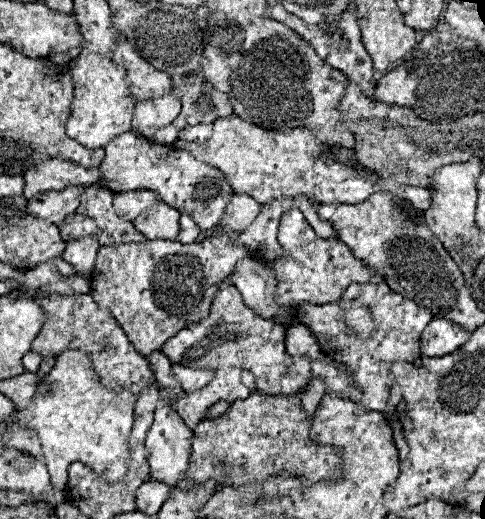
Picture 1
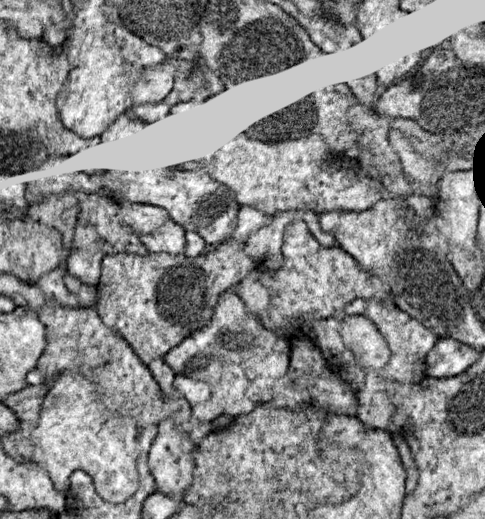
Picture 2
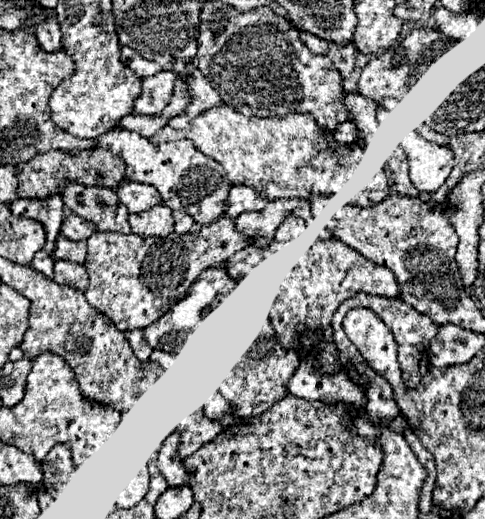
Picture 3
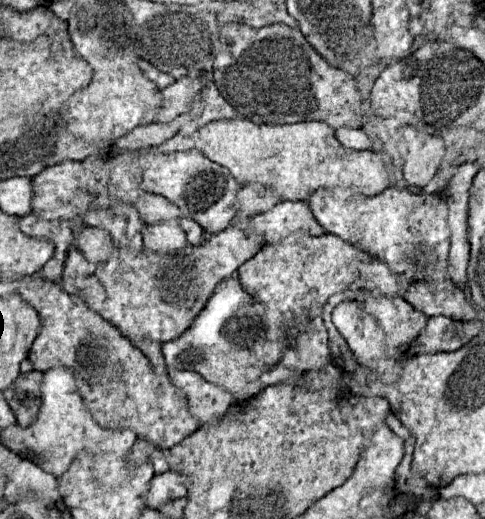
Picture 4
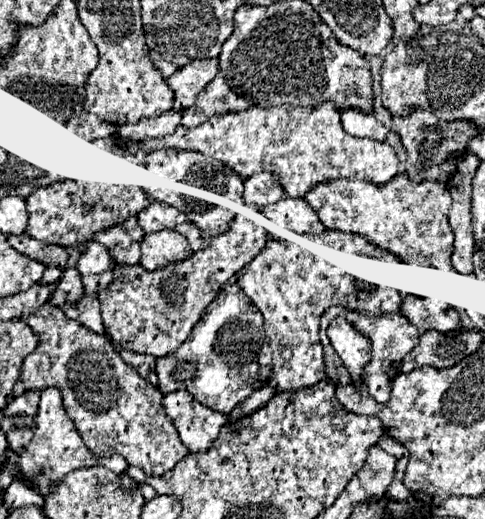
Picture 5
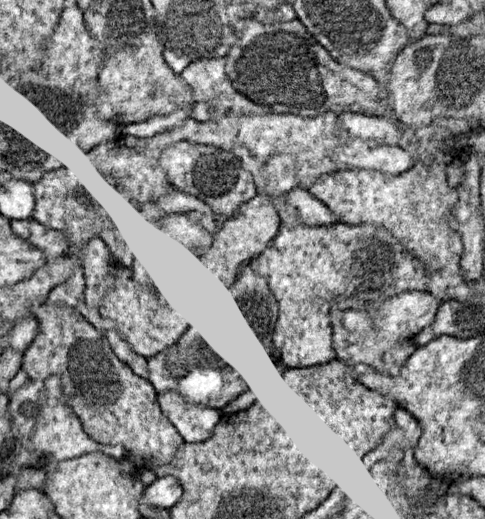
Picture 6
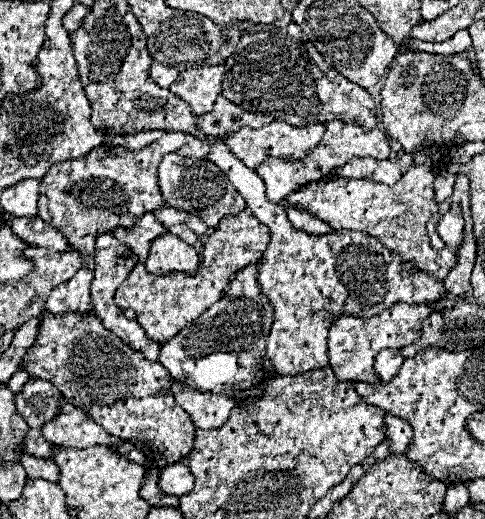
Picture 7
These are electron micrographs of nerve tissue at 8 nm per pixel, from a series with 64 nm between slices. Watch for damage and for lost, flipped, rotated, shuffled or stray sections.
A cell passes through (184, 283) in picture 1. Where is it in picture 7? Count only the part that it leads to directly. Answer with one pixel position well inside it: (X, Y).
(164, 305)

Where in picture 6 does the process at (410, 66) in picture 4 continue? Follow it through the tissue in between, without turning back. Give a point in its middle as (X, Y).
(444, 74)

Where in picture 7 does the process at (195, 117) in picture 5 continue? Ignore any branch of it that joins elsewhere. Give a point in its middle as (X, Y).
(227, 118)

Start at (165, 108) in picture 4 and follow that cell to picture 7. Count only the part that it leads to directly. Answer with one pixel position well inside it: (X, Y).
(199, 87)

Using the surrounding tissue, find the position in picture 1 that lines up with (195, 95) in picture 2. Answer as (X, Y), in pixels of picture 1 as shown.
(203, 119)

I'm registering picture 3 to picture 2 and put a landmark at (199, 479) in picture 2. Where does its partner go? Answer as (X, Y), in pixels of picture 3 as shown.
(207, 475)

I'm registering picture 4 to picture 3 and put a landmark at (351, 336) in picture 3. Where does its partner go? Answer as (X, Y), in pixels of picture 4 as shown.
(340, 326)

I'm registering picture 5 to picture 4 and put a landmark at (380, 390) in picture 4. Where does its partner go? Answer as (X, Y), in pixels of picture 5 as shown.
(373, 408)

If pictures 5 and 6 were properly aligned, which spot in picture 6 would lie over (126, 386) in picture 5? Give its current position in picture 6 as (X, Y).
(121, 379)

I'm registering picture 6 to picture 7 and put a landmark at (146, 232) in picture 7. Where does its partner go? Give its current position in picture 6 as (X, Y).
(157, 220)

